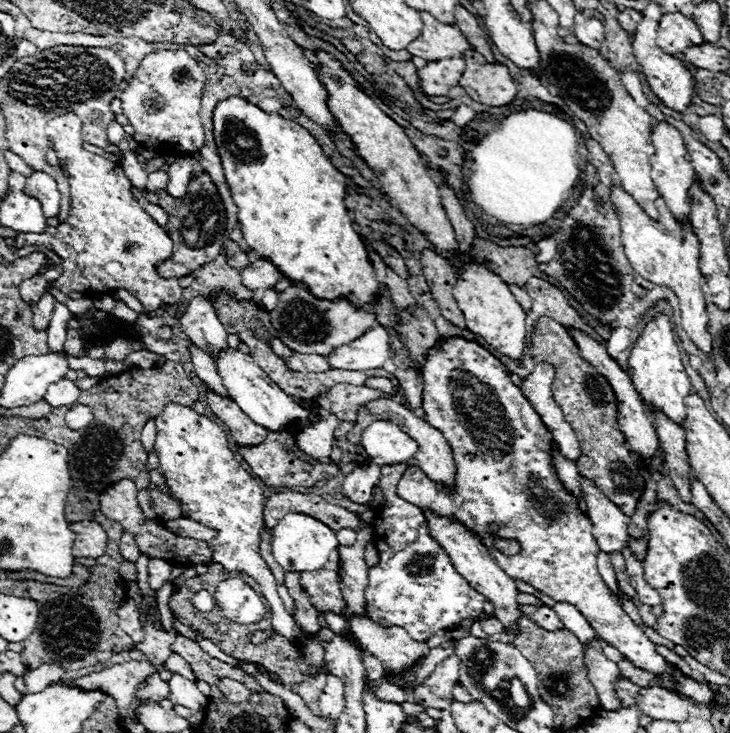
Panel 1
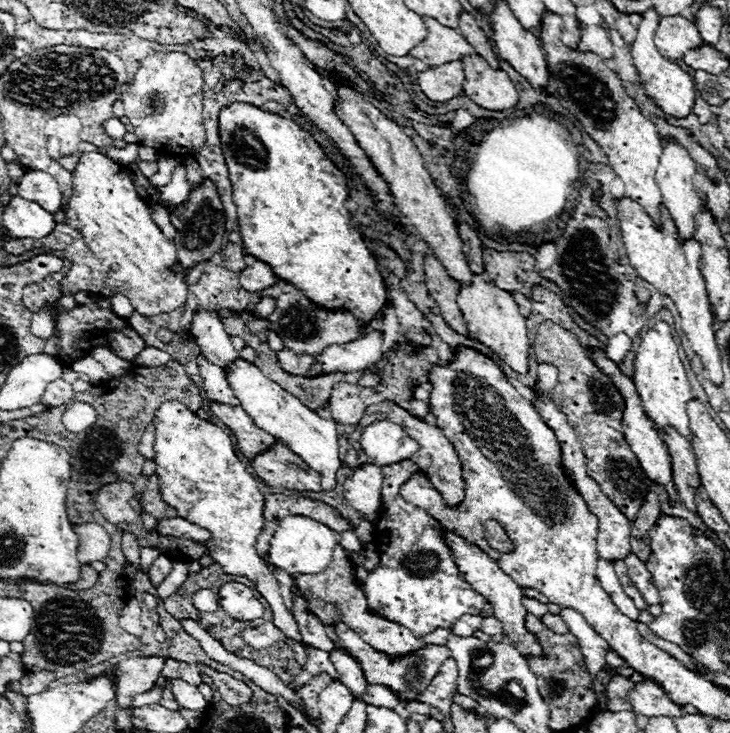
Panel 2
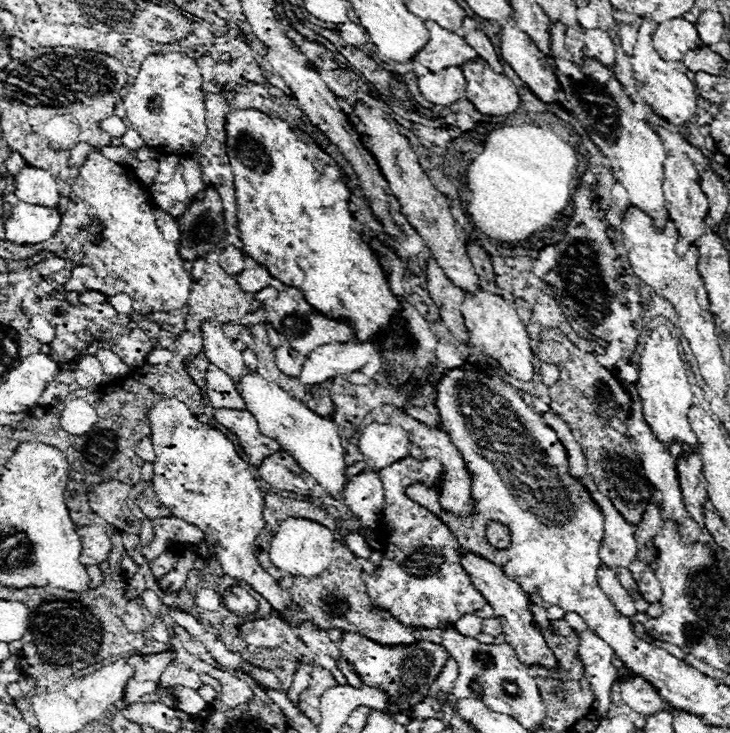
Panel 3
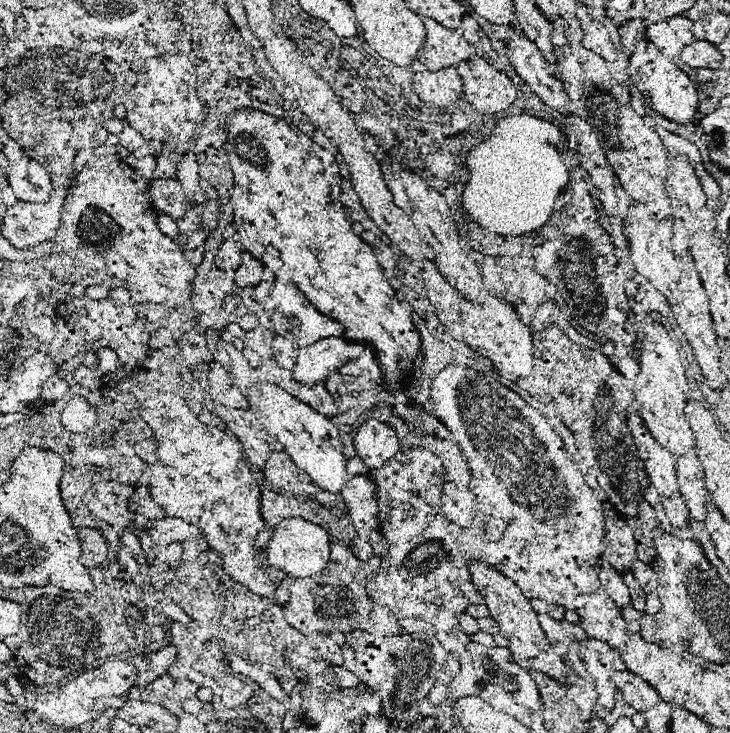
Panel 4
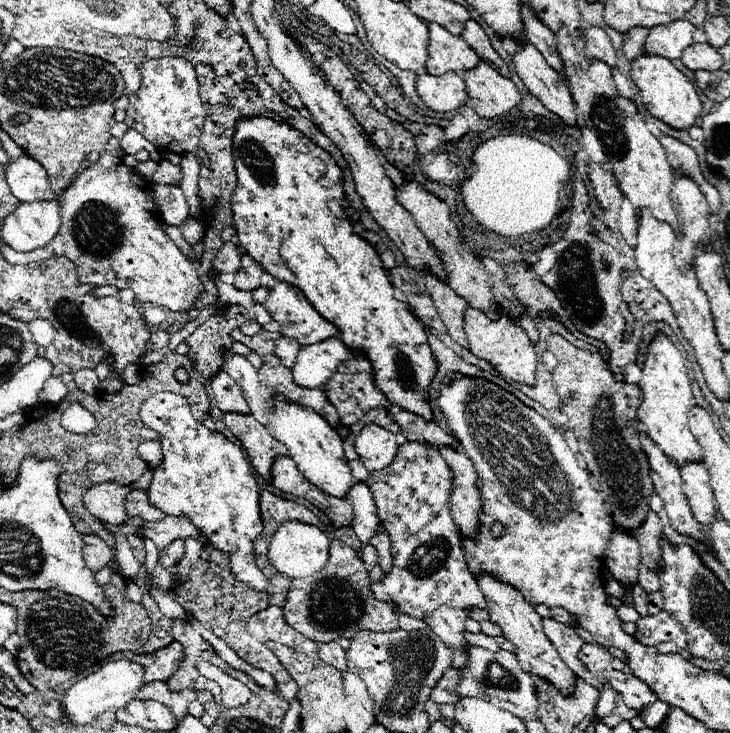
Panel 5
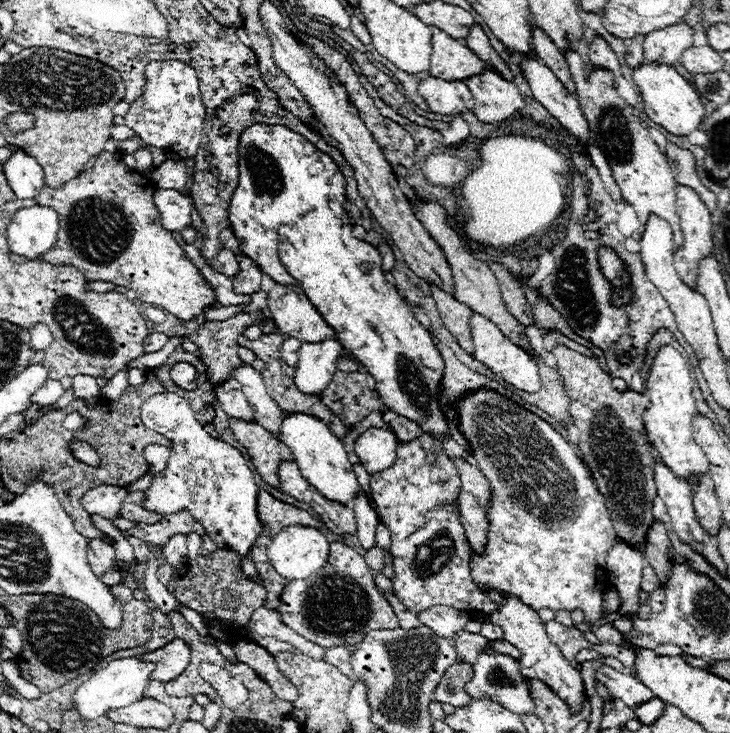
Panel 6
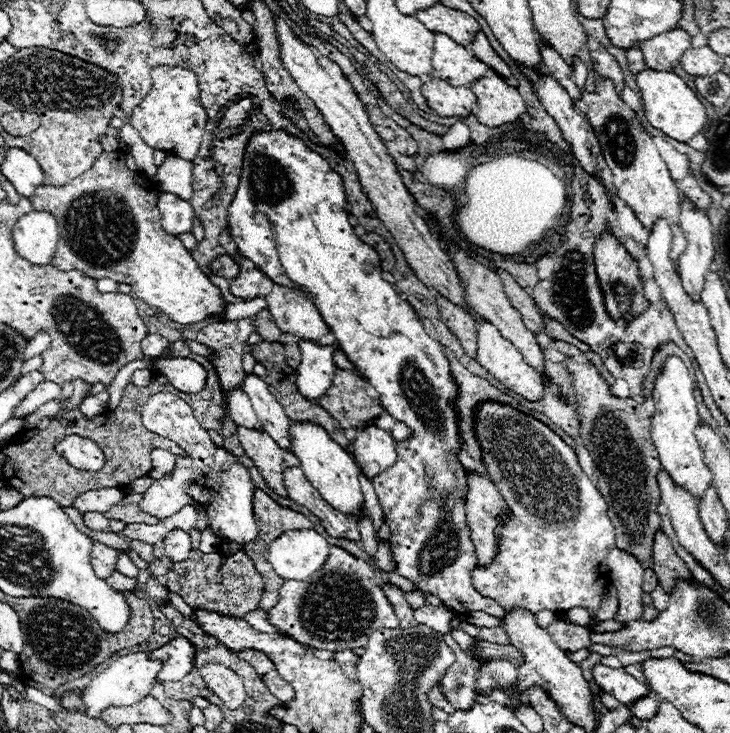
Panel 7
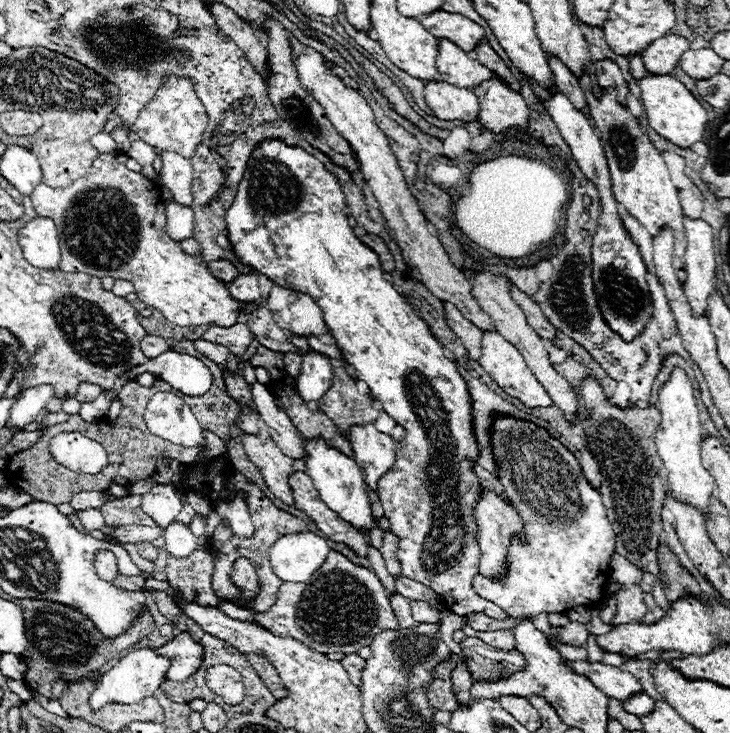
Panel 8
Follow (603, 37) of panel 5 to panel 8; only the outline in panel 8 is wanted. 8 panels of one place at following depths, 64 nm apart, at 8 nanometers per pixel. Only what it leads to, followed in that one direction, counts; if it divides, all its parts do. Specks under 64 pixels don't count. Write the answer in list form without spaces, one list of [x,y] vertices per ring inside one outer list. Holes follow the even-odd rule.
[[[594,60],[594,68],[596,68],[596,78],[598,78],[598,84],[602,88],[608,88],[608,86],[614,86],[616,92],[618,92],[618,100],[620,104],[626,104],[626,94],[628,94],[628,86],[626,86],[626,80],[622,78],[622,72],[620,68],[612,62],[612,60]]]

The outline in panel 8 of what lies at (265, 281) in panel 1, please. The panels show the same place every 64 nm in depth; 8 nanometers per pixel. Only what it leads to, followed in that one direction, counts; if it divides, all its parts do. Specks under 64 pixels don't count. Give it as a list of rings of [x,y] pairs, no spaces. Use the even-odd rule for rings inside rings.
[[[258,272],[240,274],[232,282],[228,282],[228,292],[238,302],[258,302],[260,300],[260,286],[258,286]]]

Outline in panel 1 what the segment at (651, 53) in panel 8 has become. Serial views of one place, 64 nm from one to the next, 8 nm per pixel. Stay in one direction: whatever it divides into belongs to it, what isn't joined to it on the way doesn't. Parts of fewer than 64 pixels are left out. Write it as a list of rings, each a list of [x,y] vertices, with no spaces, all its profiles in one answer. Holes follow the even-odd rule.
[[[668,12],[660,20],[658,28],[658,46],[664,52],[674,52],[680,54],[690,44],[702,44],[702,32],[698,30],[696,22],[680,12]]]

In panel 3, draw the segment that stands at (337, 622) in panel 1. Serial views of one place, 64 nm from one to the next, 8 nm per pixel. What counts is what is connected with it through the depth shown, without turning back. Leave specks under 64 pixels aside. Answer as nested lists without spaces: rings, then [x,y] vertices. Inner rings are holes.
[[[352,630],[342,632],[342,640],[338,642],[338,646],[340,646],[342,658],[350,660],[354,670],[362,676],[364,684],[378,686],[388,694],[394,706],[394,712],[410,710],[412,704],[422,702],[426,698],[428,686],[434,682],[444,662],[450,658],[448,652],[442,648],[442,644],[416,642],[412,646],[382,646],[362,636],[360,632],[352,632]]]

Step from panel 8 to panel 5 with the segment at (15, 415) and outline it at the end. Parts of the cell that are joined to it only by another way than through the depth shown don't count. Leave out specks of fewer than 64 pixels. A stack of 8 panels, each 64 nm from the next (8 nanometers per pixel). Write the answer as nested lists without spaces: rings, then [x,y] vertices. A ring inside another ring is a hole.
[[[52,378],[52,380],[48,380],[44,384],[44,388],[38,394],[38,398],[40,398],[40,402],[56,404],[56,402],[60,402],[64,398],[64,394],[66,394],[66,386],[60,382],[60,378]]]

